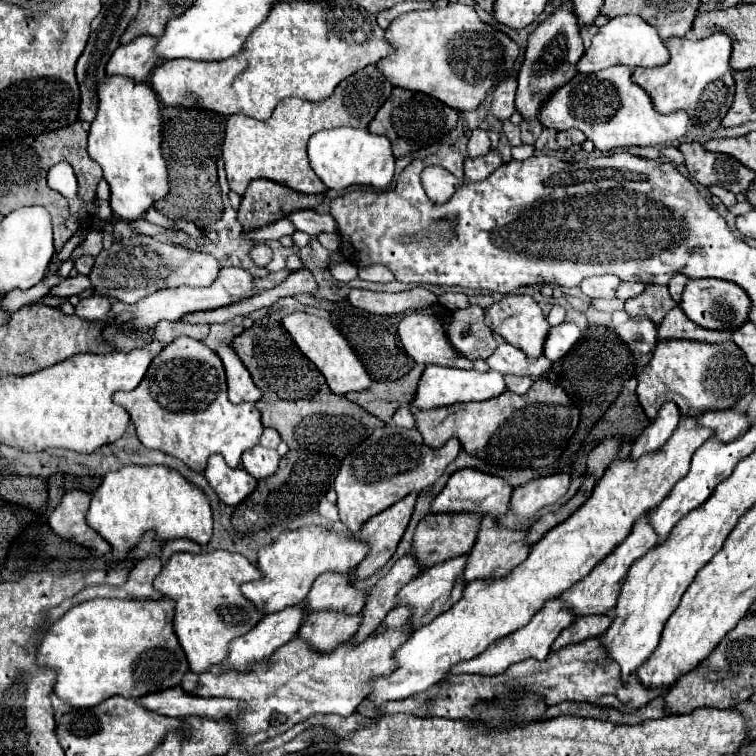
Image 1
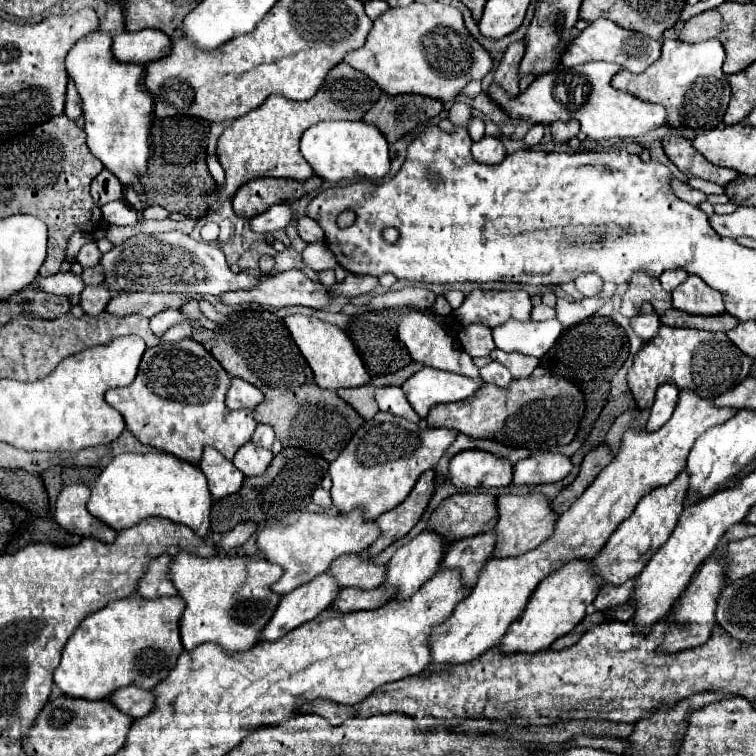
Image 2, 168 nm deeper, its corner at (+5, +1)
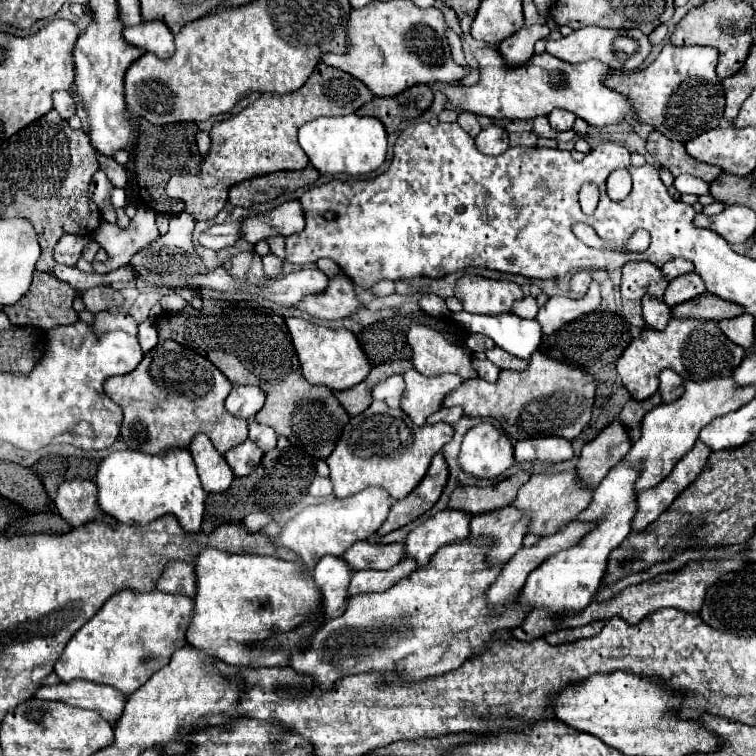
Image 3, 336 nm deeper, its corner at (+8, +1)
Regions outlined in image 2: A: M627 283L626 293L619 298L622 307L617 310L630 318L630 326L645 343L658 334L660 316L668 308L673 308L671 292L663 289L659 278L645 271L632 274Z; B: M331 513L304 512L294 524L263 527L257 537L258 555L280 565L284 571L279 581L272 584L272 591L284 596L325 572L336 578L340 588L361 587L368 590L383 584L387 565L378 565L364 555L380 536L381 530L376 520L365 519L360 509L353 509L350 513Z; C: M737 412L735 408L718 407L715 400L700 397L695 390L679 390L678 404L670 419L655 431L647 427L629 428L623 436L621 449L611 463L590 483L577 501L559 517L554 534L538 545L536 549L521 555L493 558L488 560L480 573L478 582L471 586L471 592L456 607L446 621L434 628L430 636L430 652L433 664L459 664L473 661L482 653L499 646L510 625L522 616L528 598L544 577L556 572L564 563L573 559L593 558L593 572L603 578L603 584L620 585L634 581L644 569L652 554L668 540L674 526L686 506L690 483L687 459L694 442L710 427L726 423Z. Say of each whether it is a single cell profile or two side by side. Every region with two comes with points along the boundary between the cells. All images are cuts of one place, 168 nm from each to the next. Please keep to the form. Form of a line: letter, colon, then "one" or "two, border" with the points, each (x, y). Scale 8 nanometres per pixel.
A: two, border (659, 316), (646, 302), (640, 308), (637, 315), (630, 318)
B: two, border (363, 554), (353, 552), (341, 554), (329, 565), (327, 571)
C: two, border (686, 467), (666, 484), (648, 492), (594, 557)

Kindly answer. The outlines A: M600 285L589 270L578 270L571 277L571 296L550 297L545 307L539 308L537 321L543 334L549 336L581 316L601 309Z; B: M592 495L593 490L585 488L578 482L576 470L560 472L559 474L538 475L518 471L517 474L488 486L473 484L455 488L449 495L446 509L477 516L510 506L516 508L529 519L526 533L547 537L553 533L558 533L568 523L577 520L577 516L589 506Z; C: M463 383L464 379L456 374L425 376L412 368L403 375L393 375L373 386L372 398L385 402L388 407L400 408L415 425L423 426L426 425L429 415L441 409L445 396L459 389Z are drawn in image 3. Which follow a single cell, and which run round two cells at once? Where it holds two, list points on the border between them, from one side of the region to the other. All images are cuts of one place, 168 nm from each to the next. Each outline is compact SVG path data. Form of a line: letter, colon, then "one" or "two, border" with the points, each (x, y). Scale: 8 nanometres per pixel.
A: two, border (592, 279), (588, 289), (582, 295), (571, 295)
B: two, border (530, 474), (516, 491), (510, 506)
C: two, border (402, 375), (405, 386), (402, 390), (400, 407)

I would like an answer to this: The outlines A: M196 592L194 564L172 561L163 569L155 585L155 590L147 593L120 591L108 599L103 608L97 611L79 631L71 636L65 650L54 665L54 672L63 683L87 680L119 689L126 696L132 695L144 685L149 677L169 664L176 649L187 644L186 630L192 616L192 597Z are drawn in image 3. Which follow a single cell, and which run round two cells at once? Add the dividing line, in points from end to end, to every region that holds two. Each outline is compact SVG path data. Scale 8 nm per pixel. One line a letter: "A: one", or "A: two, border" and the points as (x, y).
A: two, border (155, 590), (184, 594), (191, 598)

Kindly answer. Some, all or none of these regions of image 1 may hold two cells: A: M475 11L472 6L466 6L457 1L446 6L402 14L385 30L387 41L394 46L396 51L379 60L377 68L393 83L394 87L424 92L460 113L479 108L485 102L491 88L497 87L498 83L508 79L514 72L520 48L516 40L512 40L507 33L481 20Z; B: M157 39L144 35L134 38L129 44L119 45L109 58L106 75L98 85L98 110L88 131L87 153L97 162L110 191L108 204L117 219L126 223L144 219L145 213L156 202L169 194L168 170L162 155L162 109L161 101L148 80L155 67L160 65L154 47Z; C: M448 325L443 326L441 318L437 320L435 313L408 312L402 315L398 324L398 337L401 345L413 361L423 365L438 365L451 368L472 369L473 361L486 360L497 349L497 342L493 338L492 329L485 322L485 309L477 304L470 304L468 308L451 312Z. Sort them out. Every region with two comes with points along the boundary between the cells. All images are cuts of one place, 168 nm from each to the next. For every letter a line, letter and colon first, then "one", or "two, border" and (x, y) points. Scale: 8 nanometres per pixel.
A: one
B: two, border (106, 75), (126, 76), (130, 80), (147, 81)
C: two, border (446, 327), (445, 335), (449, 343), (460, 354), (472, 361)

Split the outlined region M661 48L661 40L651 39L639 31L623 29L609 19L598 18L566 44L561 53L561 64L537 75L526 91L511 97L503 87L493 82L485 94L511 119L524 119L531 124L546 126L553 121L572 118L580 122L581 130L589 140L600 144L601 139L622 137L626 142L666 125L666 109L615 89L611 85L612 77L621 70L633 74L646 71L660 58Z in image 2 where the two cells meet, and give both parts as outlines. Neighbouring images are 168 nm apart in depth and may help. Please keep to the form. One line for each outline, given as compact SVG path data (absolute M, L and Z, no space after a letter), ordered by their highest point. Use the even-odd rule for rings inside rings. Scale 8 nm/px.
M598 18L590 22L588 27L566 44L566 48L561 53L560 62L565 67L575 67L582 63L603 60L617 63L621 70L640 74L660 58L661 48L661 40L651 39L639 31L623 29L609 19Z
M603 60L590 61L575 67L558 64L555 69L537 75L526 91L522 91L516 97L511 97L495 82L491 83L485 94L508 117L517 121L524 119L531 124L546 126L553 121L576 119L580 122L581 130L587 135L587 139L598 144L602 143L601 139L610 137L622 137L626 142L632 137L645 135L666 125L666 109L662 105L644 101L633 97L631 93L612 87L612 77L615 77L618 71L621 71L621 67L617 63Z

